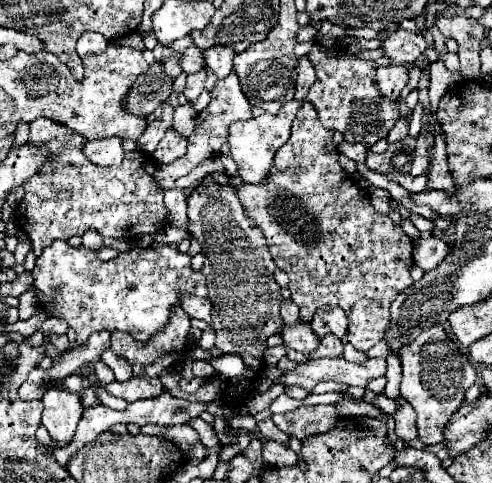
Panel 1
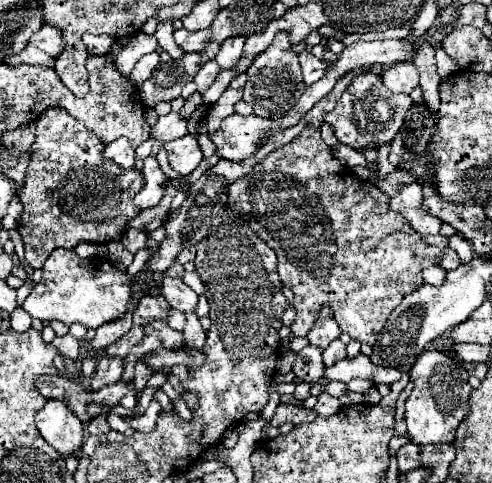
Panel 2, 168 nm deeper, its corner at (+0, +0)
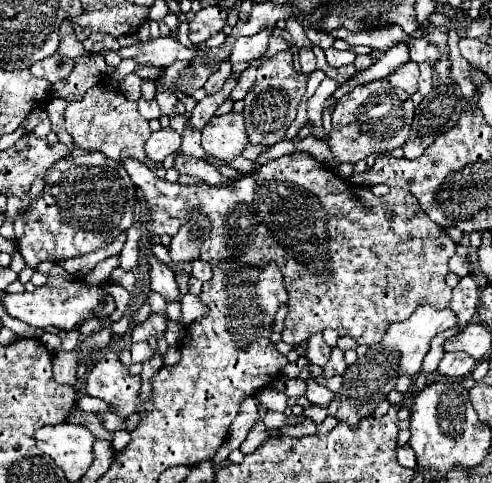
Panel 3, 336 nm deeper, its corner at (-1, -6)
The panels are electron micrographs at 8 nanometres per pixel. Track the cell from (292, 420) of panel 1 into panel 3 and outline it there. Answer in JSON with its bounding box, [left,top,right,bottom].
[263,411,301,429]

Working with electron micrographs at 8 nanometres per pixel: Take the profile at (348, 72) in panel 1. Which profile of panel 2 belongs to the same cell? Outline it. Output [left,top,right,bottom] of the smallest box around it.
[324,73,412,149]

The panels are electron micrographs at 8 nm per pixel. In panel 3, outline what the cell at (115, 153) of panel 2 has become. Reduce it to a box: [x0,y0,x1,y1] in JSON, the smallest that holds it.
[123,153,457,347]

